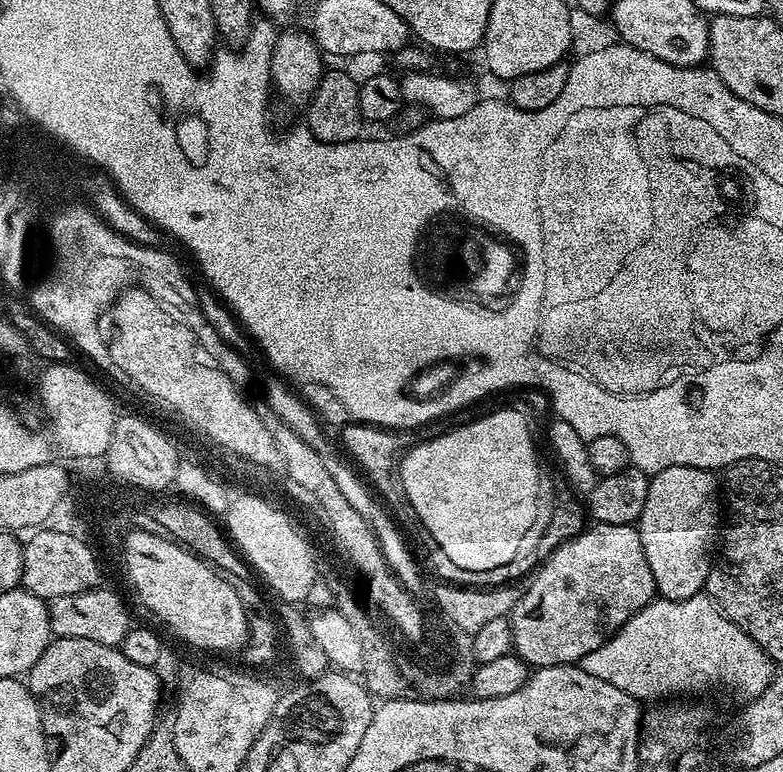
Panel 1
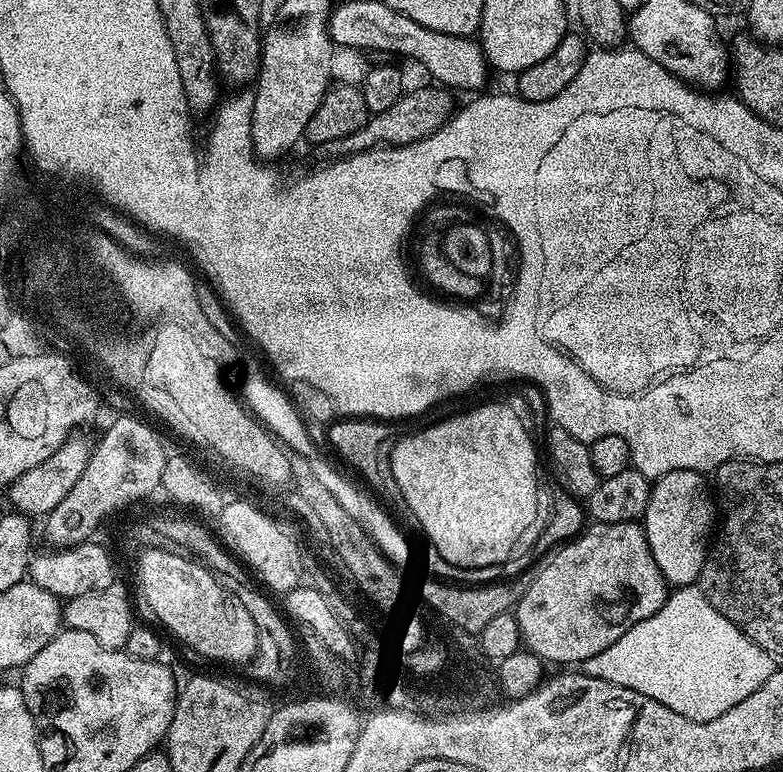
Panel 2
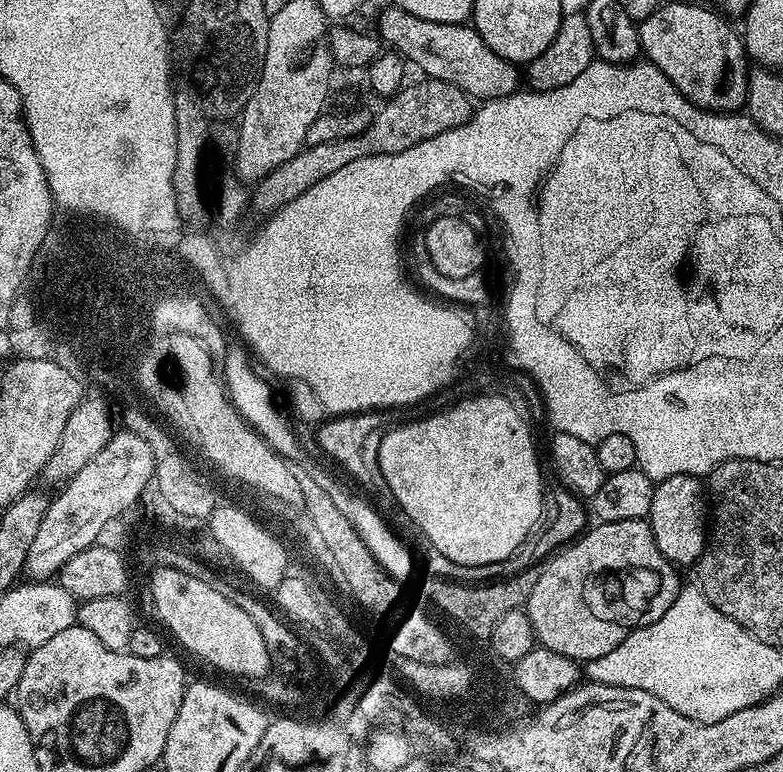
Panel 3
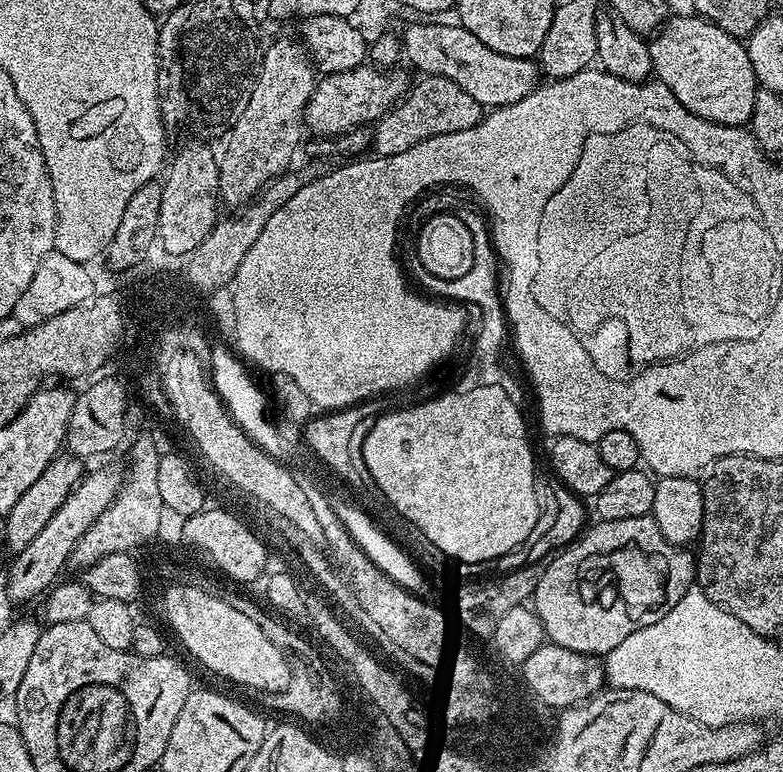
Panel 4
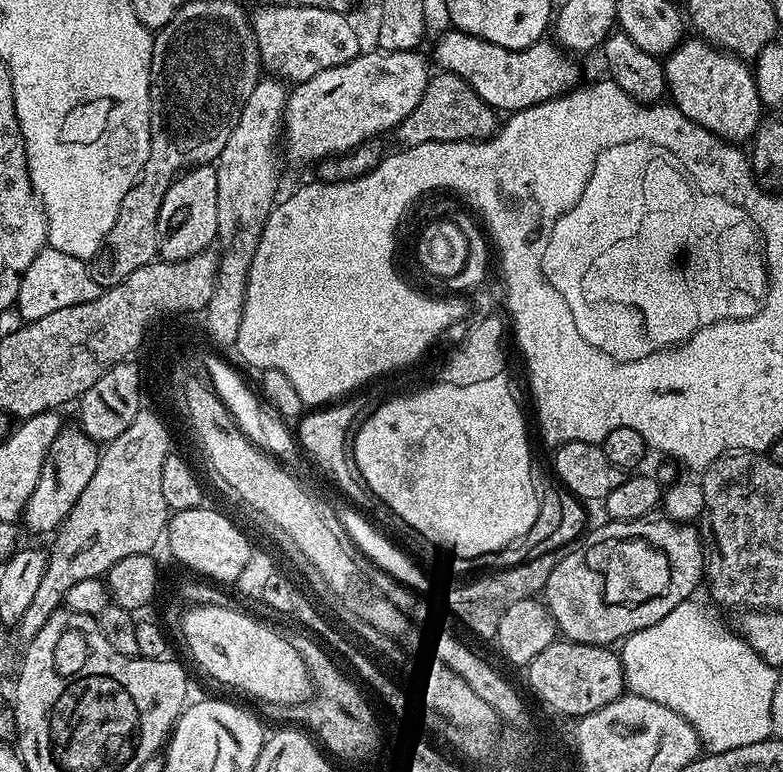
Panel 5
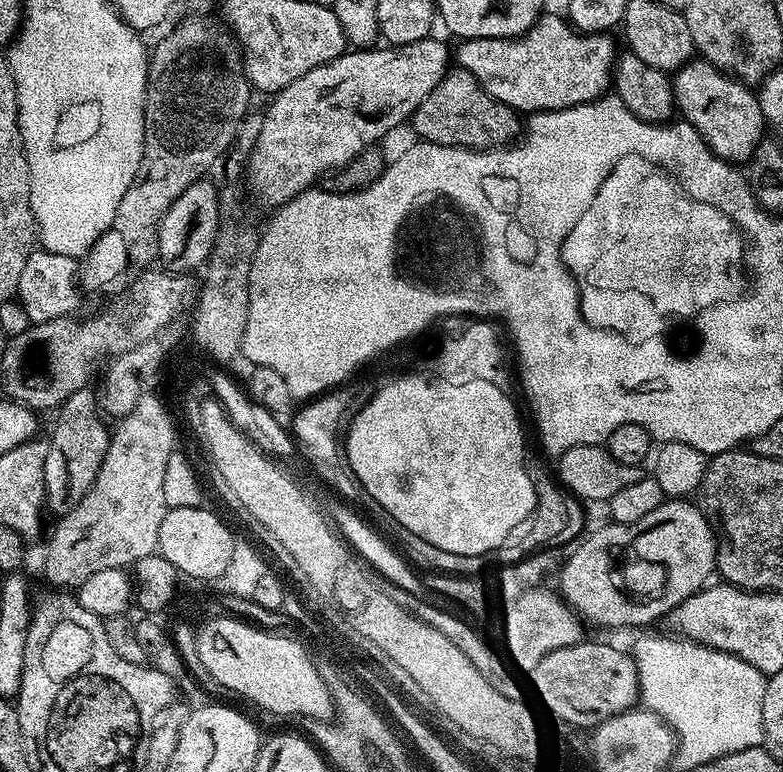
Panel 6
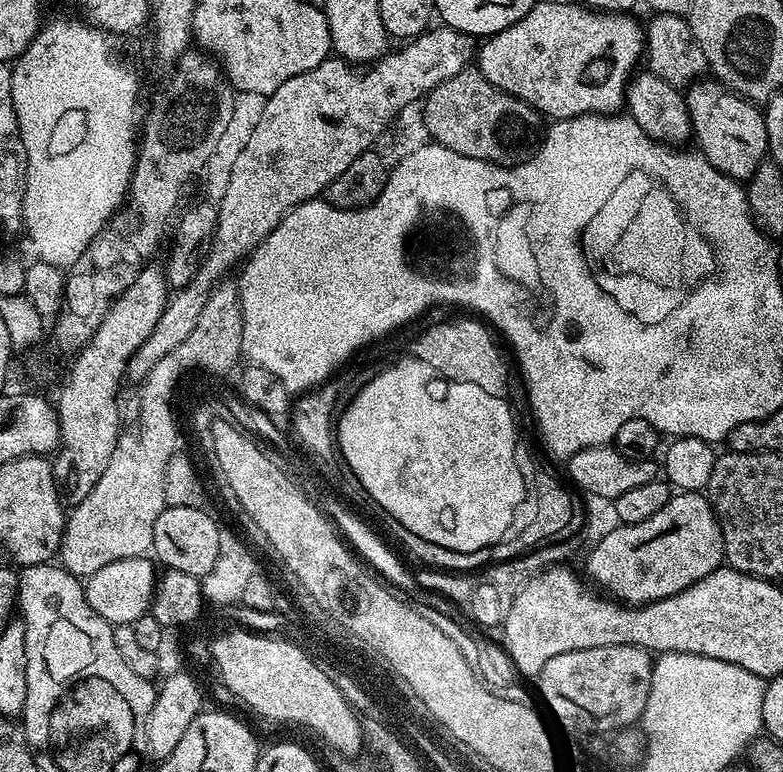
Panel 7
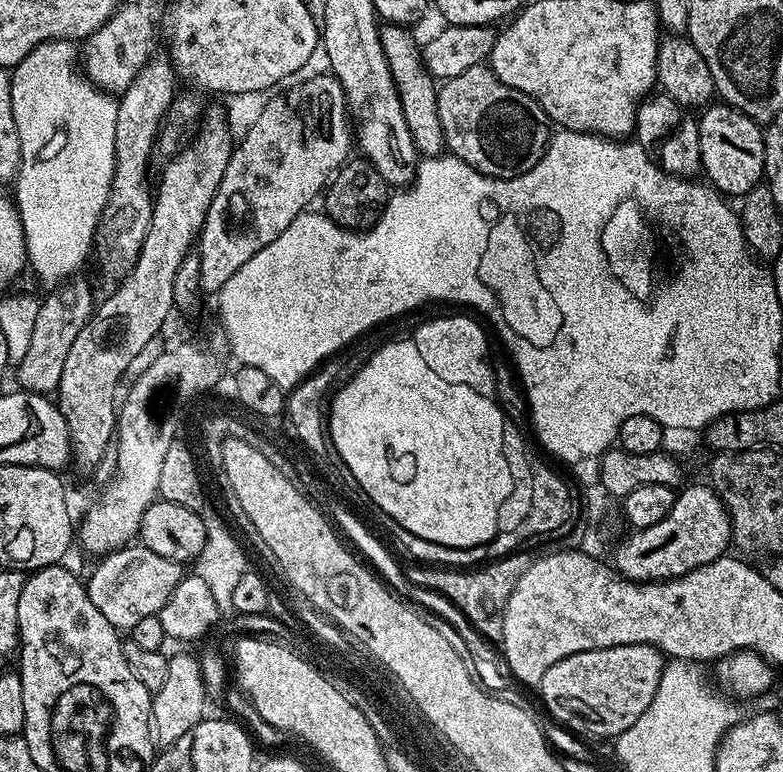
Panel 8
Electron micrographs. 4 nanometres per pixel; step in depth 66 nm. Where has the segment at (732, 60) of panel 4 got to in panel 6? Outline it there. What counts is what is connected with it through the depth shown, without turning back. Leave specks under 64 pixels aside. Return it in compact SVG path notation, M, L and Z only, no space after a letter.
M693 58L683 64L671 82L676 112L698 130L714 155L737 166L751 161L754 150L765 139L766 125L762 106L758 106L756 92L749 85L703 58Z

